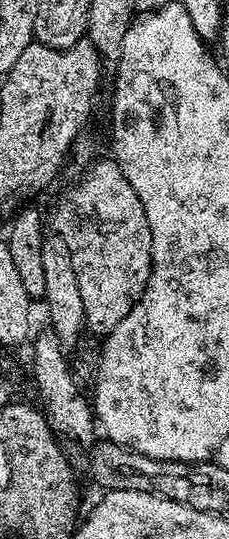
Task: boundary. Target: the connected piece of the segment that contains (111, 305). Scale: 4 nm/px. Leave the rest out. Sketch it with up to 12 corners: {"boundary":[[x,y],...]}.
{"boundary":[[108,157],[61,197],[87,330],[111,333],[152,272],[134,185]]}

